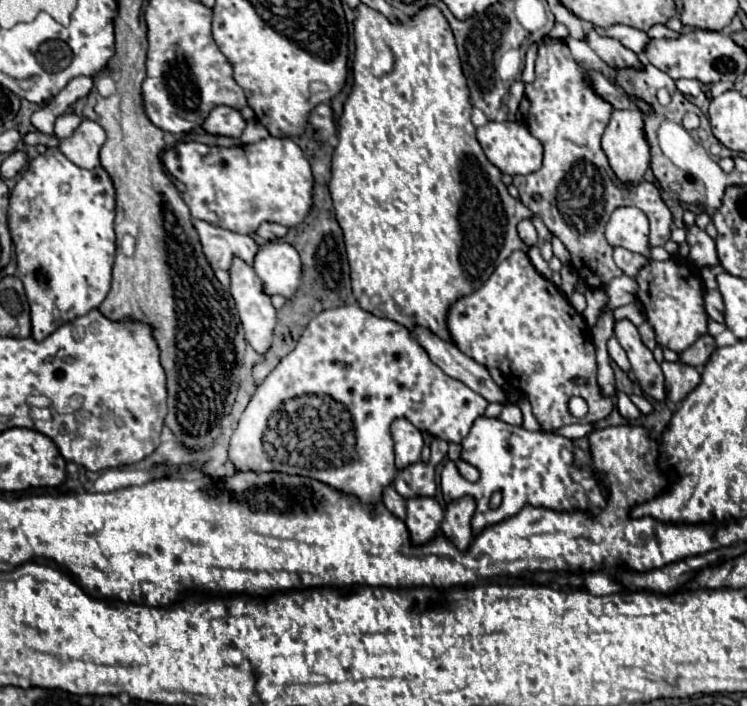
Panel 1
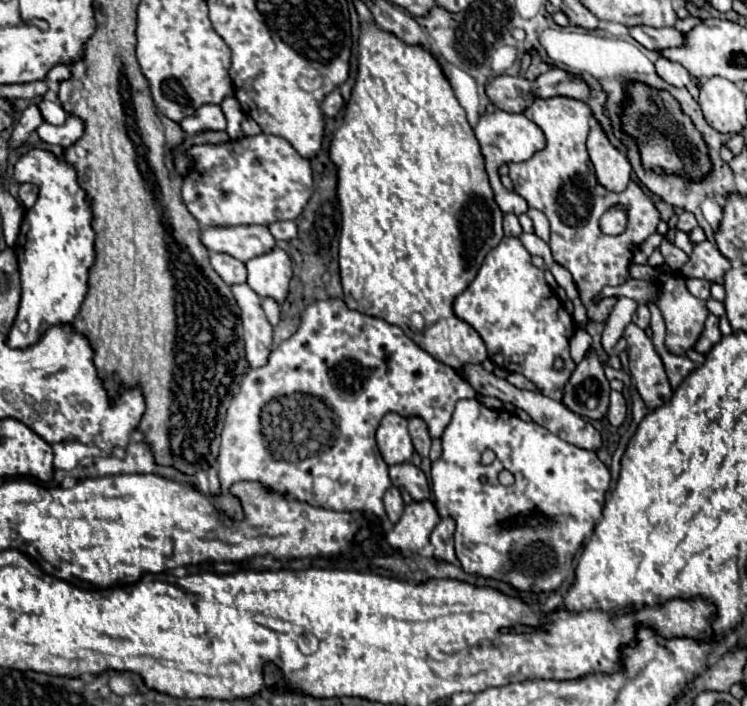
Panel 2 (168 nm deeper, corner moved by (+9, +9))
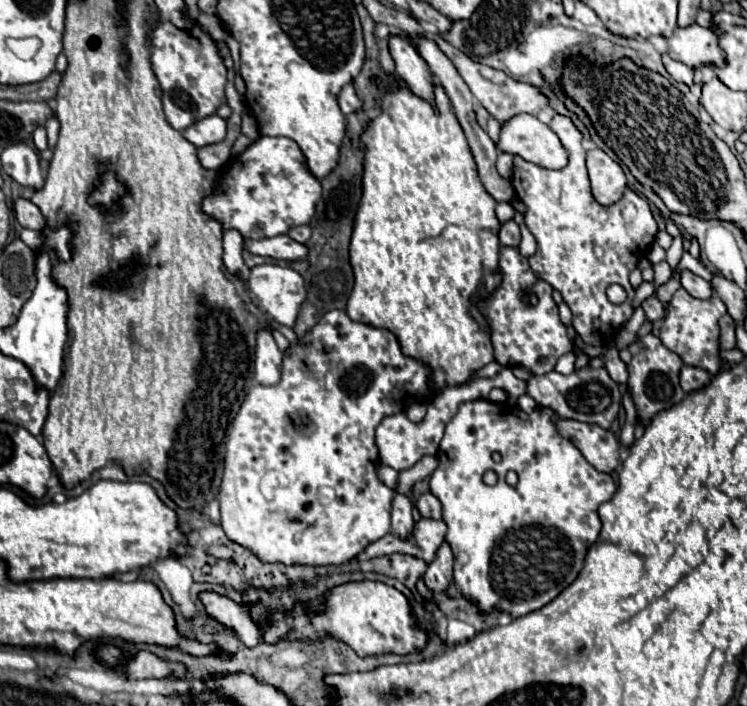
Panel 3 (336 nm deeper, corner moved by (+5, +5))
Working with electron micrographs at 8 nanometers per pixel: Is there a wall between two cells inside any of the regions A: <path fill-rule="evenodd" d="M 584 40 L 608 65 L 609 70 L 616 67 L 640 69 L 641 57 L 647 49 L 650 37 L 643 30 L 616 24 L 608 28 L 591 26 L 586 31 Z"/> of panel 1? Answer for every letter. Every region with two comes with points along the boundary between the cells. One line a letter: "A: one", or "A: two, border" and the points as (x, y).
A: two, border (597, 28), (602, 35), (616, 37), (627, 48), (641, 56)

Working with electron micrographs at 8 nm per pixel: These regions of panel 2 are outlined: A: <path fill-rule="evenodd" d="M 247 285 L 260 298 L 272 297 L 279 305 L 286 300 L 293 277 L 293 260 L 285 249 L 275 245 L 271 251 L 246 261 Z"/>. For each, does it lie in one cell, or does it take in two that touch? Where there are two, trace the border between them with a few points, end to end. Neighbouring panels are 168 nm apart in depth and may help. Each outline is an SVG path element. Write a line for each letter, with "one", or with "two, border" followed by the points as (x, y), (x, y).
A: one

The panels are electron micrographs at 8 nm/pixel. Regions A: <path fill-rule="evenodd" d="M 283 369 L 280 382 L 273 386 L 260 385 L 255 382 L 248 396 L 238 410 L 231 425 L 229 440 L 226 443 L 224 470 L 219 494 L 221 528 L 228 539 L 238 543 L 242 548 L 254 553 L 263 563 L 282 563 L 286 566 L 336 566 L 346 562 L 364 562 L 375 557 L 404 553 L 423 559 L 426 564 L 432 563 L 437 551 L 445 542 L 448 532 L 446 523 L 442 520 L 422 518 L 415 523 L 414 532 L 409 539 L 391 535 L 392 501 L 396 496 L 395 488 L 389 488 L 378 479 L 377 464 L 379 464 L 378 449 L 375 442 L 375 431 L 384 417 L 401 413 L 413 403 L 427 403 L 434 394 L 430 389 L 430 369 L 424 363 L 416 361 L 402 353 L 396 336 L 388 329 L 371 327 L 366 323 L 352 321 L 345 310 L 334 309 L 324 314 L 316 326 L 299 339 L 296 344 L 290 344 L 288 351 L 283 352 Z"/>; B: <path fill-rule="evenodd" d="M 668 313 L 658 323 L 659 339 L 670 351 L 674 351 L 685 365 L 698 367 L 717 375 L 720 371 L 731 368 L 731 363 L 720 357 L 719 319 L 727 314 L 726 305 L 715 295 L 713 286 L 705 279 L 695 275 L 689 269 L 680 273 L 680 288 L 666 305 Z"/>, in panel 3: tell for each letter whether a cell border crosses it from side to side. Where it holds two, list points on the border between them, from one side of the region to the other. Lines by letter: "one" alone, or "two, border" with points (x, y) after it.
A: two, border (390, 535), (384, 534), (370, 542), (350, 561)
B: two, border (680, 286), (697, 298), (707, 298), (714, 293)

